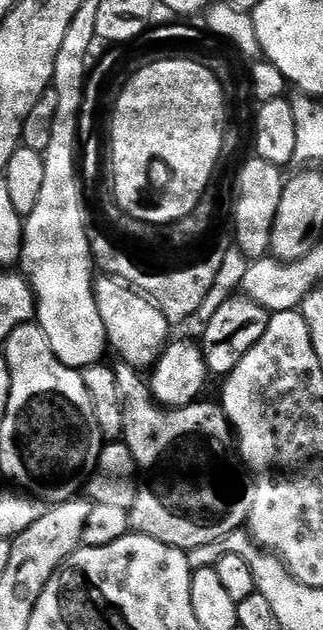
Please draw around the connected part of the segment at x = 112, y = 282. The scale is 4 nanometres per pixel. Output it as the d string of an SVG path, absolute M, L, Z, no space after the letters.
M98 275L93 289L97 305L103 314L112 351L117 351L121 355L120 359L133 368L152 369L171 340L171 335L169 336L171 321L163 314L163 310L159 310L148 296L138 292L125 281L118 280L116 276Z

